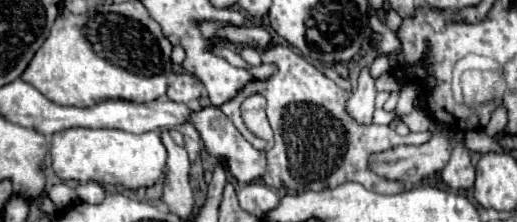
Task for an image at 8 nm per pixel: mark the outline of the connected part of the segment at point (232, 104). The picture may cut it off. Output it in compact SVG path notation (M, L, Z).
M275 44L261 50L261 60L265 64L273 64L275 72L267 80L253 80L243 86L235 98L221 106L221 110L251 142L251 132L241 120L239 104L255 92L267 98L267 118L275 132L275 146L265 152L267 172L263 176L263 182L267 186L303 192L335 188L343 182L359 182L367 190L379 194L397 194L405 190L403 182L379 178L377 174L373 174L367 166L367 156L399 144L421 146L425 144L425 140L429 140L429 132L399 136L389 126L355 124L355 120L351 120L351 116L345 112L349 94L333 80L321 76L313 64L309 64L303 56L297 56L287 44Z

